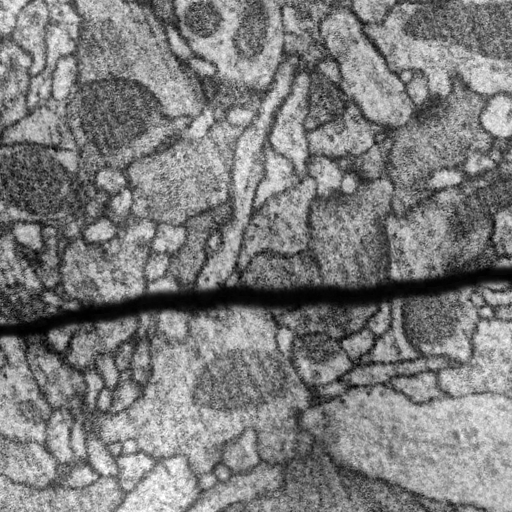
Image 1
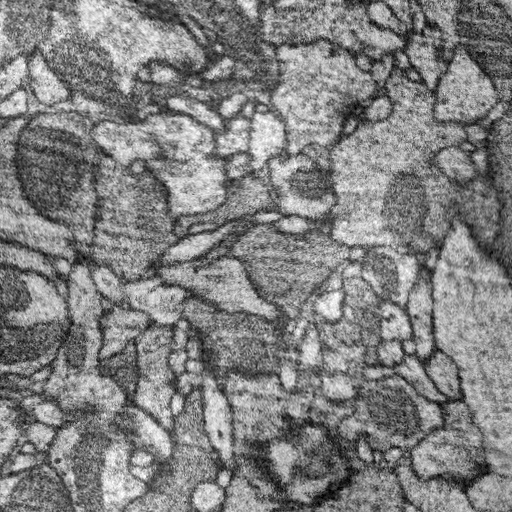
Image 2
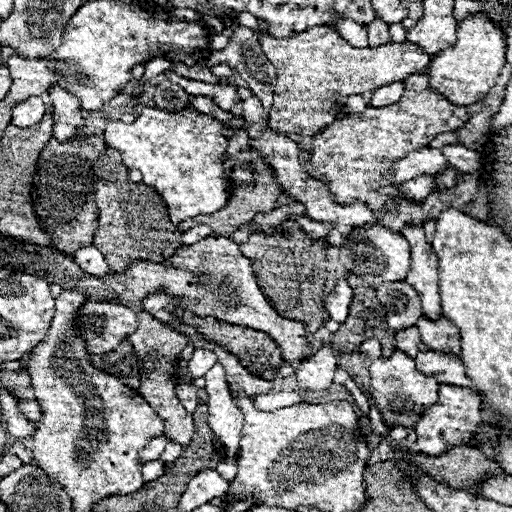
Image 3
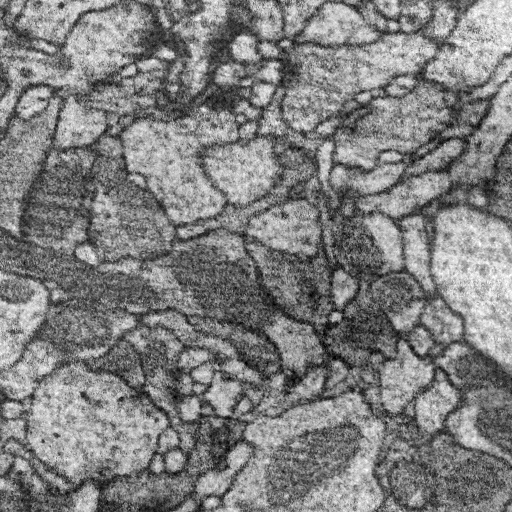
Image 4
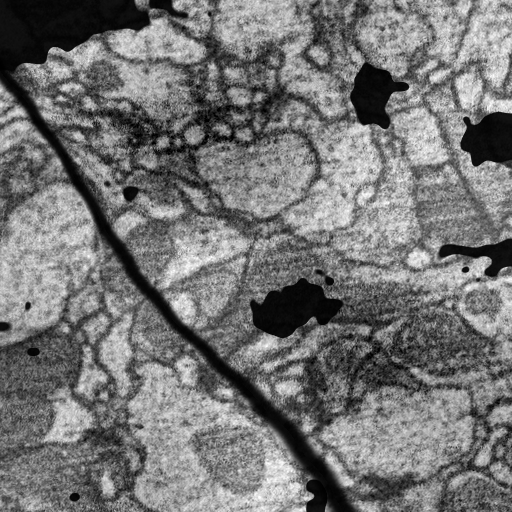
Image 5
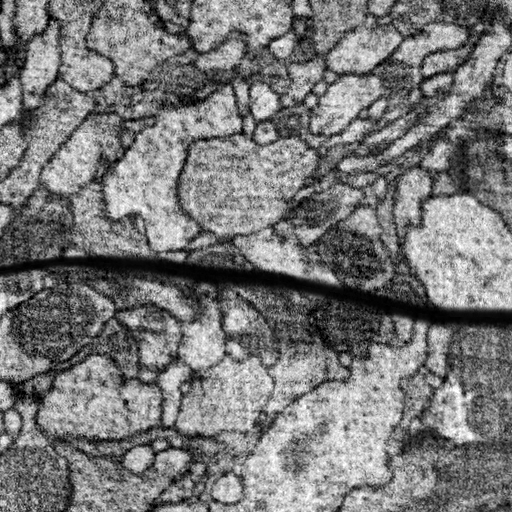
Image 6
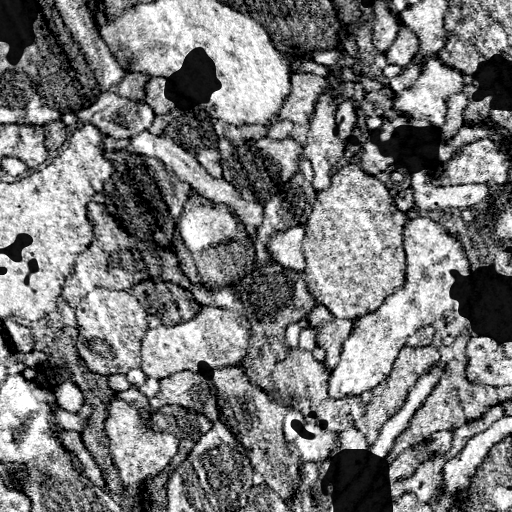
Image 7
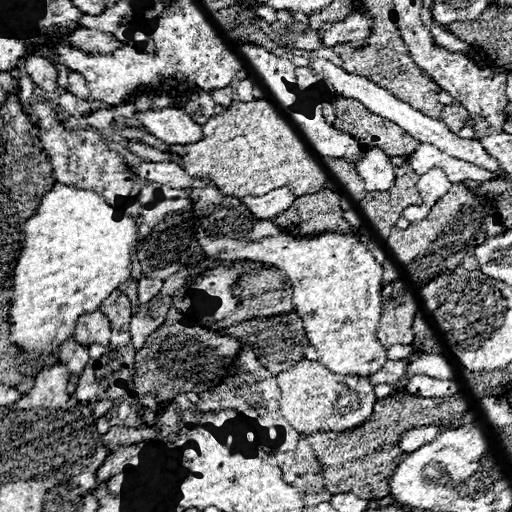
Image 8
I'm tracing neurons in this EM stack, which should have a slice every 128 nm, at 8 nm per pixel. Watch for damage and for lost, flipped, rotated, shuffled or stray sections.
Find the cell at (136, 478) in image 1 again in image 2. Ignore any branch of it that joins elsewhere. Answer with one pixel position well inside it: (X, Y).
(424, 57)

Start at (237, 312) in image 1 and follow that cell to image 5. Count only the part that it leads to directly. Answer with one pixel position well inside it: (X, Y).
(115, 138)

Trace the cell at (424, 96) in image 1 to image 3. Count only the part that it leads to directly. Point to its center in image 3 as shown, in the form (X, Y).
(151, 451)

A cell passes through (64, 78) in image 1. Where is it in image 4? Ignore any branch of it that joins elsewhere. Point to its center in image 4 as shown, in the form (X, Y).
(31, 103)

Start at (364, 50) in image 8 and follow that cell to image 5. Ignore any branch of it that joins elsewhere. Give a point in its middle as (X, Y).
(492, 183)

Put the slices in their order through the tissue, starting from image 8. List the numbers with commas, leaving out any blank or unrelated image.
8, 7, 6, 5, 4, 3, 2, 1

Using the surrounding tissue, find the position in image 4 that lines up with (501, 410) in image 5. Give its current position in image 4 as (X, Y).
(0, 402)

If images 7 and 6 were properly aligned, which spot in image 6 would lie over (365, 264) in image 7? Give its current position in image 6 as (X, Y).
(217, 174)

